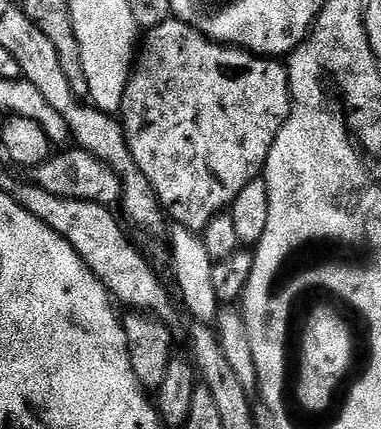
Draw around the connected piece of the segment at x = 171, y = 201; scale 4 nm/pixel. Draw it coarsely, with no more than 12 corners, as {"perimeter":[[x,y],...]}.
{"perimeter":[[179,19],[147,30],[118,114],[175,224],[263,174],[288,66]]}

